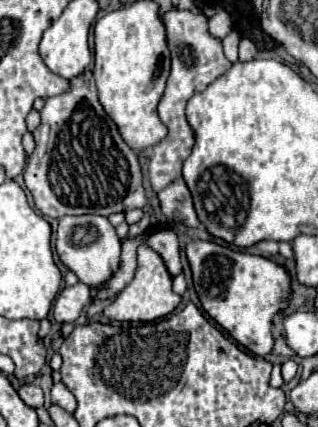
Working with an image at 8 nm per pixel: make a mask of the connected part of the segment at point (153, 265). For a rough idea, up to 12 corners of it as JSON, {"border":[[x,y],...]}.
{"border":[[138,246],[132,282],[104,308],[120,322],[168,316],[180,296],[162,258]]}

